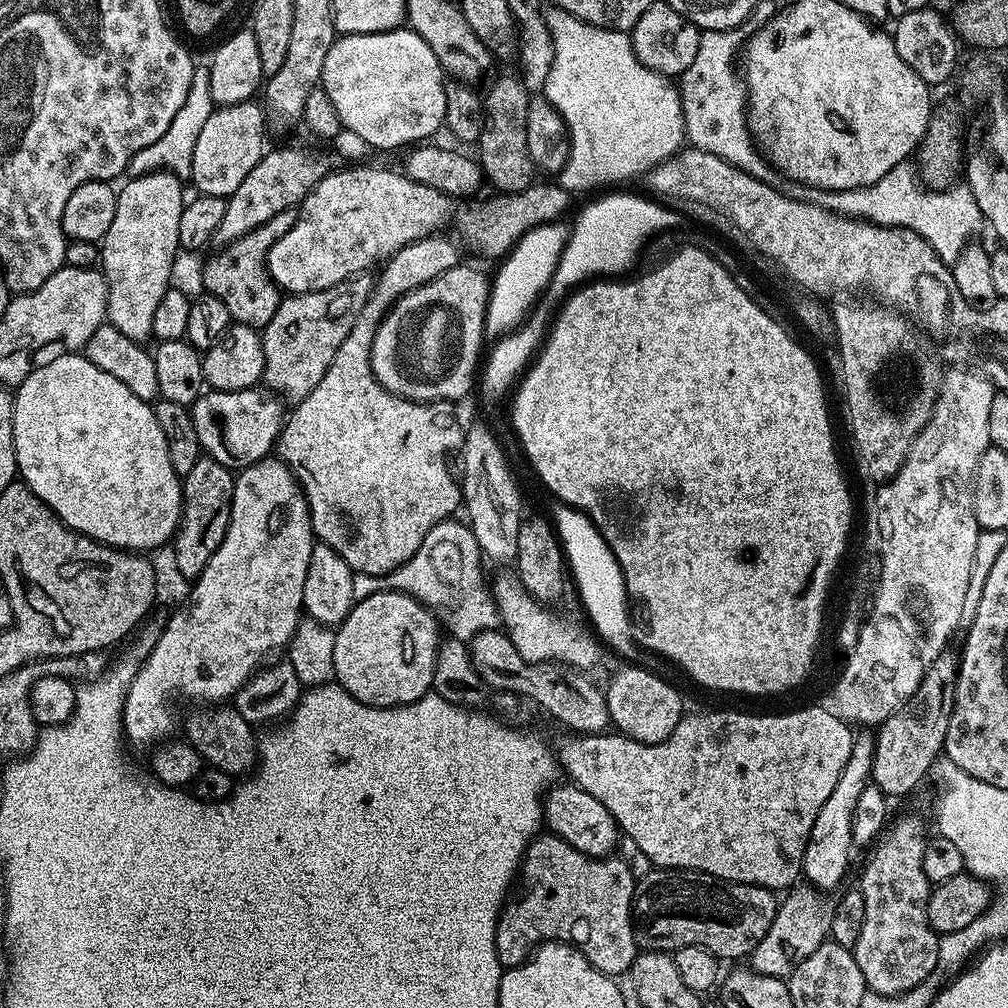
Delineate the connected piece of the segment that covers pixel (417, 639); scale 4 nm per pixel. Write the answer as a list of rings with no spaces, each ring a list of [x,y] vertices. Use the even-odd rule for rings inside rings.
[[[379,592],[370,594],[370,598],[365,600],[357,600],[335,633],[334,680],[358,702],[371,708],[397,708],[429,695],[436,669],[436,651],[442,639],[442,625],[436,613],[418,603],[410,594]]]

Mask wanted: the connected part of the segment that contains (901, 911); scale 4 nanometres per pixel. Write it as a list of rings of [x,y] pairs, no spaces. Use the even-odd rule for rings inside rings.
[[[920,816],[893,819],[871,845],[872,853],[860,872],[858,887],[866,910],[862,932],[851,950],[869,992],[897,996],[936,972],[940,936],[928,921],[928,899],[934,885],[922,870],[922,850],[926,850],[929,835]]]

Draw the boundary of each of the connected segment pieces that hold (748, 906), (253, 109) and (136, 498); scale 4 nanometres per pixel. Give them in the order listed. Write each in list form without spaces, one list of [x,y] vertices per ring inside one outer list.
[[[656,868],[650,874],[639,877],[636,892],[632,896],[632,923],[636,942],[641,949],[649,952],[676,952],[682,946],[702,946],[710,950],[721,961],[747,957],[766,938],[770,922],[778,903],[773,889],[757,884],[729,884],[727,880],[689,868]]]
[[[255,99],[247,100],[234,106],[217,107],[206,118],[206,126],[198,133],[196,153],[192,159],[192,175],[190,183],[201,196],[230,197],[239,184],[246,179],[246,174],[258,166],[263,158],[264,145],[264,116],[263,107],[256,105]]]
[[[69,354],[62,358],[54,358],[54,362],[46,362],[46,366],[34,368],[32,373],[25,378],[15,389],[14,399],[12,401],[12,421],[14,422],[14,454],[16,455],[16,471],[19,479],[24,483],[31,492],[38,498],[42,498],[42,502],[46,502],[46,506],[55,514],[68,528],[73,528],[76,532],[81,532],[83,536],[94,538],[98,542],[110,545],[111,548],[122,548],[125,552],[134,552],[137,554],[151,553],[151,548],[160,548],[169,543],[176,535],[176,528],[180,525],[180,515],[182,514],[182,506],[184,505],[184,486],[182,477],[174,470],[174,465],[170,462],[170,450],[166,450],[166,434],[162,434],[162,426],[158,426],[158,418],[156,417],[156,409],[151,403],[142,398],[138,398],[138,394],[130,394],[130,390],[126,390],[126,386],[122,386],[122,382],[118,382],[118,378],[106,374],[106,370],[98,370],[98,366],[94,366],[94,362],[90,362],[82,354]]]

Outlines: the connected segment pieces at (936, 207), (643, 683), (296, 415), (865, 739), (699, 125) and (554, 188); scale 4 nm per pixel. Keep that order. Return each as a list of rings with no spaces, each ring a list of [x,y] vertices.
[[[905,162],[894,166],[890,174],[882,174],[878,182],[865,188],[841,192],[821,191],[818,202],[831,212],[853,216],[855,220],[869,220],[871,224],[914,230],[914,234],[921,236],[944,264],[951,266],[962,250],[977,239],[980,227],[985,227],[985,218],[978,210],[978,202],[974,202],[974,194],[968,189],[967,183],[957,182],[943,190],[929,188],[922,183],[917,169],[910,165]]]
[[[620,668],[608,680],[608,688],[603,689],[608,707],[611,727],[629,740],[643,744],[657,744],[667,738],[678,726],[686,708],[680,701],[680,692],[668,680],[663,680],[648,668]]]
[[[433,234],[421,240],[415,240],[406,245],[402,250],[393,252],[388,257],[383,267],[379,269],[379,272],[381,271],[380,277],[378,275],[375,277],[370,298],[360,308],[359,312],[356,313],[356,321],[350,330],[350,334],[346,334],[346,342],[342,342],[342,346],[338,346],[338,354],[334,354],[334,362],[330,362],[330,370],[326,370],[326,374],[322,374],[322,382],[318,382],[318,386],[314,386],[314,390],[310,390],[310,394],[306,394],[306,398],[302,398],[302,402],[291,409],[290,415],[285,419],[284,426],[280,430],[280,436],[276,439],[275,455],[290,469],[292,477],[300,485],[300,491],[303,492],[308,503],[308,513],[310,514],[310,522],[312,523],[313,537],[319,543],[333,548],[342,558],[346,558],[346,562],[352,568],[353,573],[361,572],[362,574],[384,576],[387,572],[396,571],[397,568],[402,567],[410,558],[414,558],[418,546],[422,546],[422,538],[426,538],[426,534],[430,534],[430,530],[434,530],[434,526],[438,526],[443,520],[449,519],[455,513],[452,511],[455,508],[457,511],[462,504],[461,485],[458,483],[457,477],[456,480],[452,477],[452,472],[448,469],[447,460],[448,451],[451,448],[459,449],[462,444],[462,424],[460,428],[455,414],[452,413],[453,405],[442,400],[433,400],[431,402],[407,400],[401,396],[396,396],[392,392],[387,392],[376,381],[376,376],[372,373],[373,361],[370,358],[372,354],[372,342],[376,336],[376,327],[379,324],[381,327],[388,309],[401,296],[412,291],[413,288],[422,286],[436,276],[442,275],[446,270],[457,267],[456,244],[450,237],[444,235],[448,234]]]
[[[860,730],[855,733],[850,746],[850,758],[847,759],[846,766],[842,770],[842,778],[838,778],[830,798],[822,802],[822,810],[818,810],[818,818],[814,818],[814,826],[810,830],[810,838],[806,842],[804,851],[802,876],[817,890],[836,887],[848,870],[848,859],[854,851],[852,843],[854,806],[858,806],[858,797],[861,796],[864,787],[870,783],[875,749],[876,738],[871,731]]]
[[[741,26],[730,30],[701,31],[698,52],[694,54],[694,62],[686,66],[686,70],[678,78],[682,114],[684,115],[684,134],[687,143],[698,150],[706,150],[706,154],[714,154],[738,170],[766,182],[772,188],[780,188],[781,173],[757,150],[751,133],[748,130],[746,117],[746,89],[741,73],[738,71],[738,57],[745,47],[750,35],[749,29]]]
[[[533,182],[528,188],[508,195],[493,195],[493,200],[476,204],[460,216],[460,232],[464,240],[476,252],[484,256],[504,258],[531,228],[539,224],[559,221],[568,208],[570,194],[559,183],[539,184]]]

